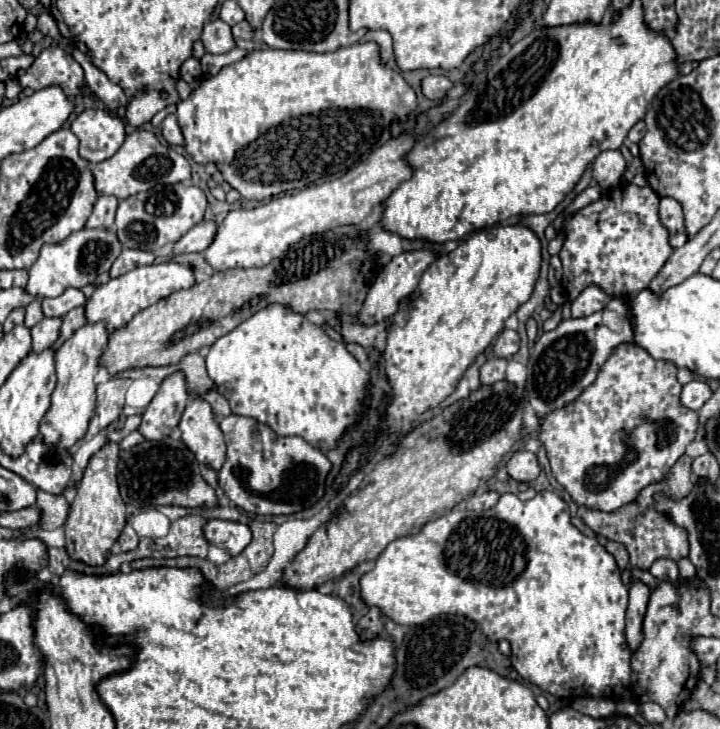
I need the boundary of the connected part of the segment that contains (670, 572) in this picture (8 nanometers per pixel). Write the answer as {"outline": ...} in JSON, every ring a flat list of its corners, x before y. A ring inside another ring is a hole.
{"outline":[[663,557,663,559,657,559,653,565,651,565,651,575,653,577,657,577,657,579,661,579,661,581,665,581,665,579,669,579,669,581,677,581,679,579,679,571,677,571,677,563,673,561,673,559,667,559,667,557]]}

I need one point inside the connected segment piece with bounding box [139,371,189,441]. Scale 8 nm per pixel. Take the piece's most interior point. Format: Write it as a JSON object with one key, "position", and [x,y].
{"position":[164,412]}

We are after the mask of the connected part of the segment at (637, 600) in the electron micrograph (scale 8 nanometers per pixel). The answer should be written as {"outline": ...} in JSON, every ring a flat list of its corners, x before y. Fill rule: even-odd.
{"outline":[[633,579,629,585,629,607,627,607,627,643,631,649,637,649,641,643,641,625,643,625,643,615,647,611,647,601,649,601,651,589,641,583,639,579]]}

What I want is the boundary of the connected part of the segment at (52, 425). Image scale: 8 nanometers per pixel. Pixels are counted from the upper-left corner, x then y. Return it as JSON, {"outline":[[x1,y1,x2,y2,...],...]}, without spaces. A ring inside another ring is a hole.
{"outline":[[105,323,83,325,79,331,73,333,57,351,55,351,55,371,57,371,57,387,51,395,51,409,43,417,39,425,39,433,43,443,55,445,61,449,73,447,79,439,85,437,87,425,95,413,97,401,97,385,95,375,99,371,99,359,107,347,107,331]]}

